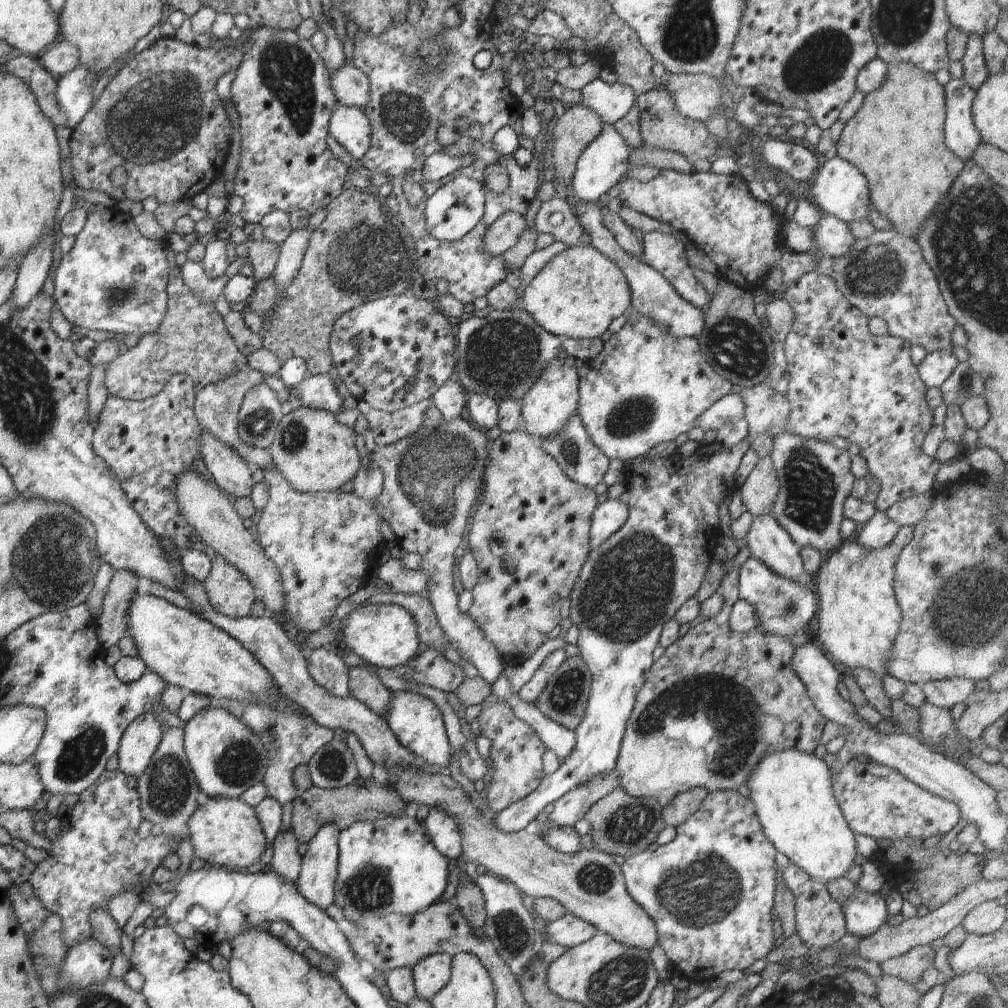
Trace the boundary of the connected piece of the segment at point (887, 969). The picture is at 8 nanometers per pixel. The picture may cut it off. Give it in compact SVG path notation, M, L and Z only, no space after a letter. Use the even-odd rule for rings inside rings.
M920 945L909 950L905 955L881 962L879 966L882 974L915 984L923 972L932 966L935 954L936 951L930 945Z

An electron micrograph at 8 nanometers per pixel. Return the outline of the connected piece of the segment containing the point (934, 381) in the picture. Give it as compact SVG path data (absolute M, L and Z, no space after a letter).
M942 349L928 353L917 367L920 378L927 388L940 388L950 378L958 363L952 351Z

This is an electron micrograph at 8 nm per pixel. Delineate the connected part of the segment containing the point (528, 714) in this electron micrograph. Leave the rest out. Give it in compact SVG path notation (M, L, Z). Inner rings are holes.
M504 672L491 684L491 692L503 700L519 719L526 721L526 724L538 733L544 746L551 750L562 764L576 744L575 733L546 718L534 703L522 700L519 693L512 689L512 683Z

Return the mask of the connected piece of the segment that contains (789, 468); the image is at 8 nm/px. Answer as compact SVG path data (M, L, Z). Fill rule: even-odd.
M785 430L774 438L770 458L779 480L772 516L798 546L813 546L828 556L844 541L840 535L840 522L845 518L843 502L851 496L856 479L847 449L839 449L831 442L805 439Z

